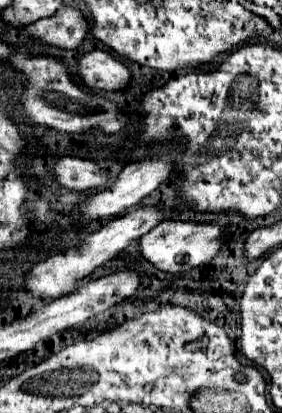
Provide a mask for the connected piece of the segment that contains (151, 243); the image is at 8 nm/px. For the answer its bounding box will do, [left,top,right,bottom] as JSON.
[140,217,228,273]

